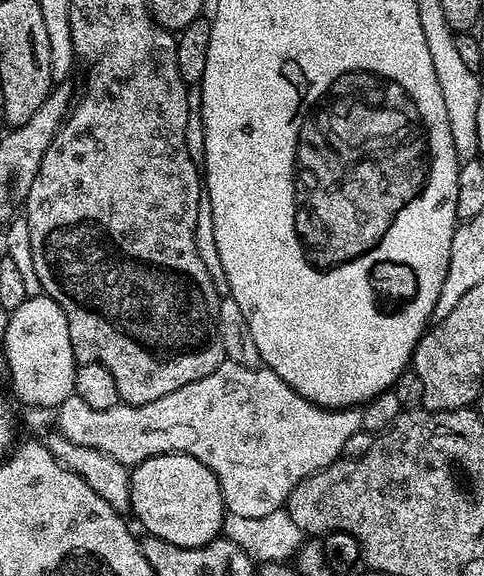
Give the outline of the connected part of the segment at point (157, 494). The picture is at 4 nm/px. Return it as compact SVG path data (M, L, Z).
M157 455L137 464L130 473L130 511L142 522L146 535L155 535L181 547L211 543L223 530L224 504L218 479L190 455Z

